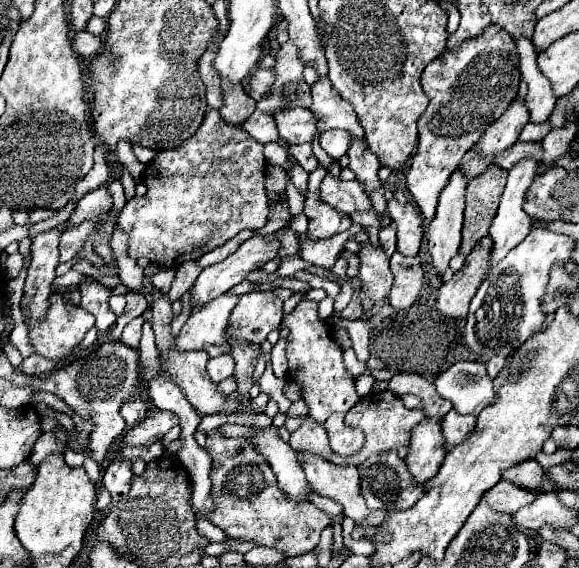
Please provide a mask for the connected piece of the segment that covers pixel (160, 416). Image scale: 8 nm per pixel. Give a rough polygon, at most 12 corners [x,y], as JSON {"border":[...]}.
{"border":[[155,411],[123,437],[125,445],[151,445],[179,417]]}

